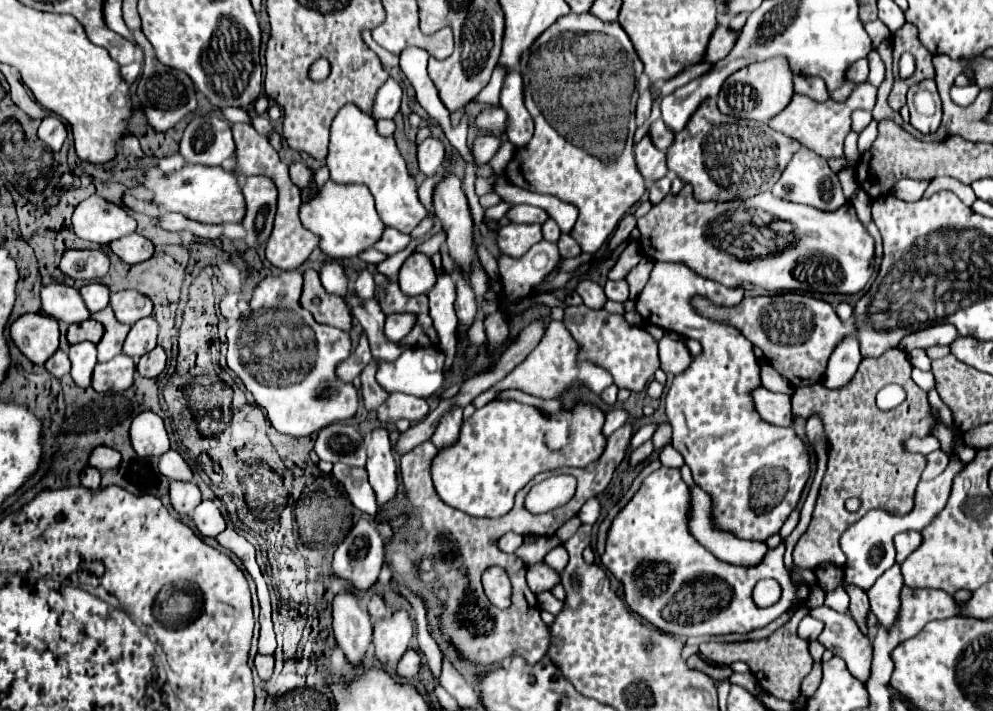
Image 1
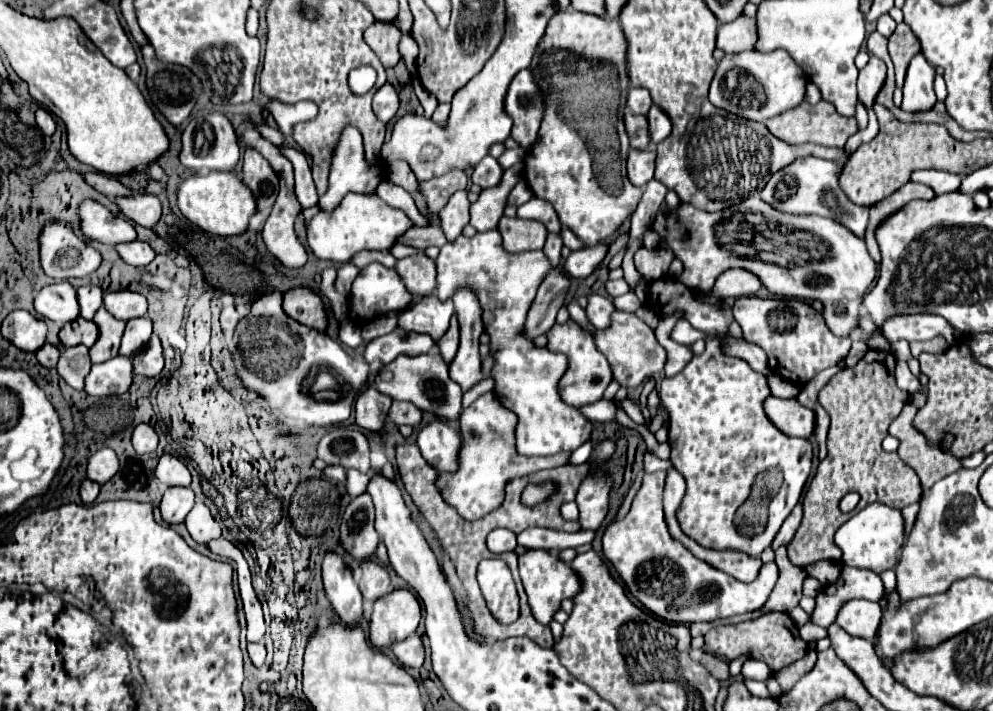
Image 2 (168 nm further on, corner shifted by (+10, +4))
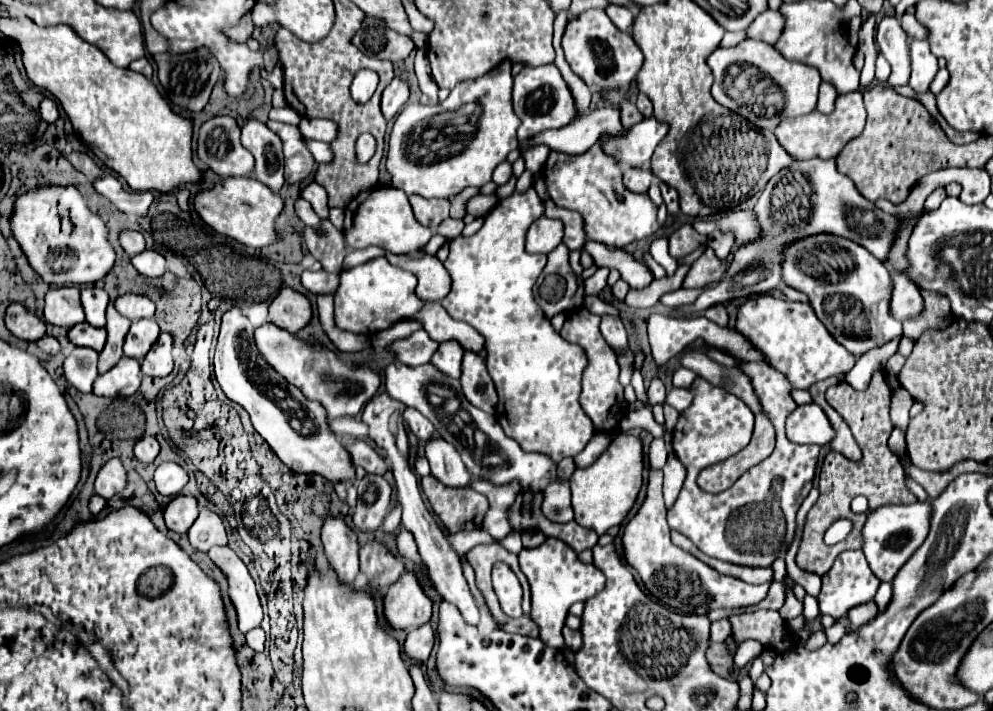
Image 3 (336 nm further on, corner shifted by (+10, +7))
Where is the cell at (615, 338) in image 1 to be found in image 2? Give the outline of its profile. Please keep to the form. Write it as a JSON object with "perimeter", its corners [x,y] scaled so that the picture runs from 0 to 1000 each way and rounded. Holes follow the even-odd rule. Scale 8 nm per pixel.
{"perimeter":[[[618,439],[616,459],[612,464],[600,464],[598,478],[602,492],[606,492],[606,498],[612,504],[618,523],[618,534],[622,534],[630,546],[642,543],[649,532],[655,532],[669,520],[671,492],[661,478],[659,464],[653,461],[645,447],[640,447],[640,442]]]}

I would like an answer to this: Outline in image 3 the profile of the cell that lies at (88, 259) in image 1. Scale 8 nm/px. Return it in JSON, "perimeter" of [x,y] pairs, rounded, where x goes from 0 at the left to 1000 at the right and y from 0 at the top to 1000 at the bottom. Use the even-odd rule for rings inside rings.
{"perimeter":[[[38,263],[16,283],[12,328],[34,381],[52,401],[87,401],[103,392],[115,373],[117,356],[107,336],[107,319],[91,300],[75,263]]]}

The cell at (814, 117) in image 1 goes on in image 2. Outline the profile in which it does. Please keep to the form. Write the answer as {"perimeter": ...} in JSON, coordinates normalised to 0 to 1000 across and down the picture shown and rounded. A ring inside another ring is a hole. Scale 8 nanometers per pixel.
{"perimeter":[[[808,143],[804,152],[800,155],[794,155],[792,160],[785,160],[785,163],[779,163],[775,169],[771,169],[771,177],[773,183],[794,200],[794,203],[812,203],[812,200],[820,200],[820,203],[826,203],[826,205],[834,205],[834,208],[850,208],[852,197],[864,186],[864,172],[862,166],[852,166],[848,160],[844,160],[840,155],[840,149],[836,149],[836,143],[824,143],[822,149],[814,146],[814,143]]]}

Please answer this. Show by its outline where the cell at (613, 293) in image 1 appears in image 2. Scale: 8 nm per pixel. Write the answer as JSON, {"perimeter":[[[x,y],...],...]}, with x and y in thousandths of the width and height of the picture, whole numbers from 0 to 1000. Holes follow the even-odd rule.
{"perimeter":[[[626,391],[626,394],[612,394],[612,397],[610,397],[610,408],[612,408],[612,414],[614,414],[616,419],[620,419],[620,416],[630,414],[634,405],[632,405],[630,394]]]}

